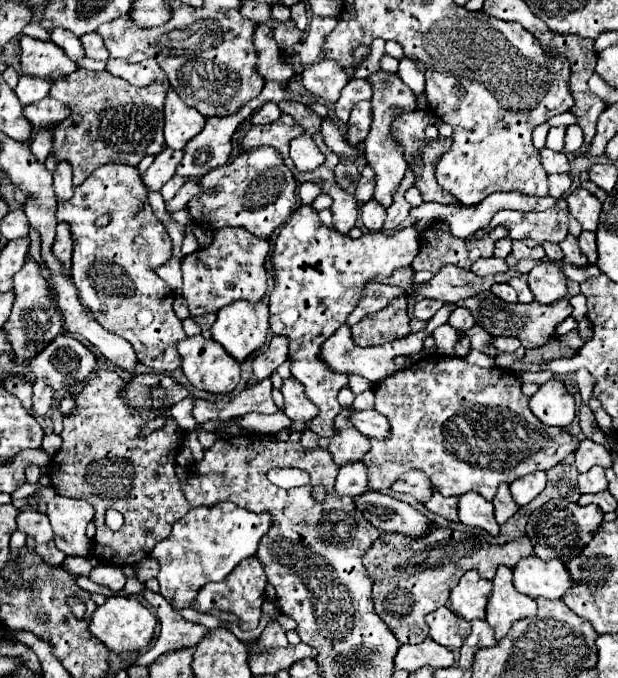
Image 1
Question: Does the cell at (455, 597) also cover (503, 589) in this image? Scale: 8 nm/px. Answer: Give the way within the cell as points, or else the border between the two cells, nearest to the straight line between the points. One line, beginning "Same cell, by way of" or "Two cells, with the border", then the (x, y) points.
Two cells, with the border (485, 619), (488, 598), (490, 597), (490, 594), (493, 590), (492, 581)

